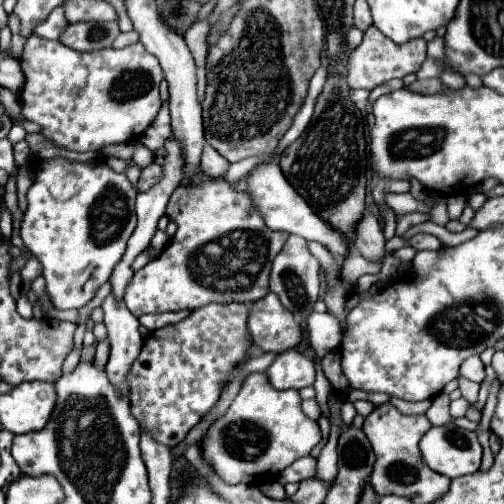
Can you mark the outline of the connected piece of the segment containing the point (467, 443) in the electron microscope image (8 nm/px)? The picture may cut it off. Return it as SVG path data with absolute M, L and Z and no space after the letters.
M454 423L432 427L420 441L424 463L450 479L476 473L480 469L482 447L474 431L456 427Z

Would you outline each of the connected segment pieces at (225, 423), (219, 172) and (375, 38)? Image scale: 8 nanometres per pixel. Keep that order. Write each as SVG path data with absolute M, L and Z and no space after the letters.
M252 373L244 379L236 399L232 401L230 409L224 413L222 419L218 419L206 439L204 439L204 457L208 463L214 467L220 479L228 485L238 485L238 483L254 483L258 479L274 479L280 471L284 471L290 463L294 463L300 457L310 455L314 445L320 441L320 427L318 421L310 419L302 411L302 397L298 391L286 389L286 391L276 391L268 383L266 373Z
M210 145L204 147L204 153L202 153L202 161L200 161L200 167L202 167L202 173L210 179L220 179L226 175L230 163L218 155Z
M372 25L366 29L362 43L354 49L354 53L348 61L348 83L352 89L368 89L370 91L370 89L382 85L384 81L404 77L408 73L416 73L416 69L424 63L424 59L426 59L426 41L422 37L412 39L402 45L396 45L392 39L382 35Z

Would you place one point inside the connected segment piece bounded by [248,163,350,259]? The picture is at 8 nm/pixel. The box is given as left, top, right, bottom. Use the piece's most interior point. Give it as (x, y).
(283, 209)

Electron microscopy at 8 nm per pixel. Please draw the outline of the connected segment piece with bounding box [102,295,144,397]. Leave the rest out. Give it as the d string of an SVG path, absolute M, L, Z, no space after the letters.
M112 295L104 299L102 309L110 341L110 359L104 371L110 383L116 387L116 393L120 397L130 397L128 371L132 369L132 363L136 361L136 355L140 355L140 347L144 345L142 335L138 331L140 323L126 309L124 301L116 301Z

